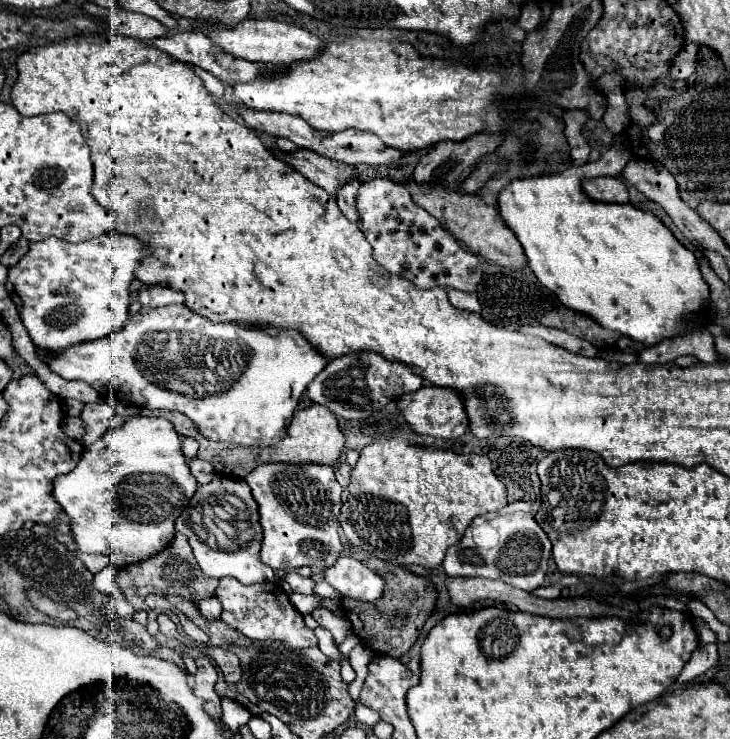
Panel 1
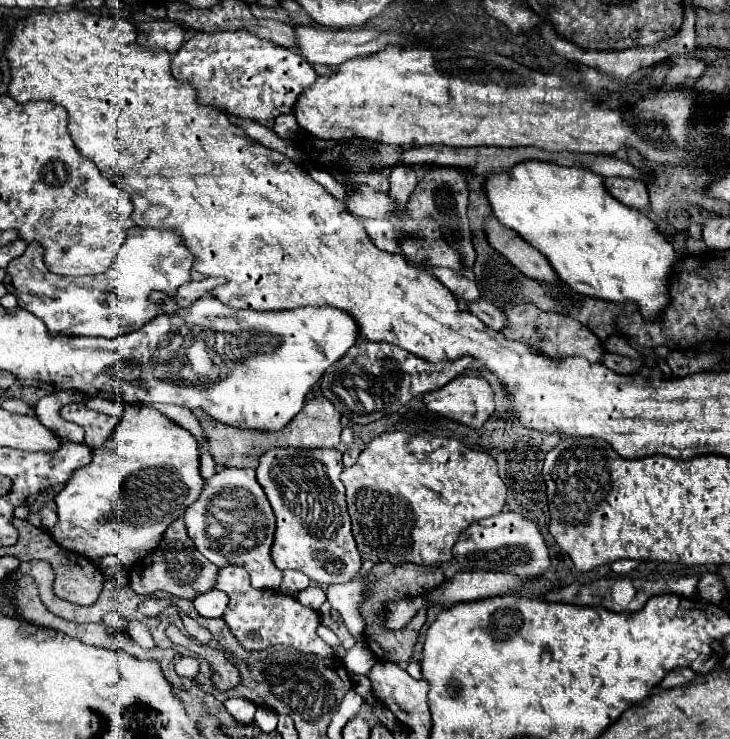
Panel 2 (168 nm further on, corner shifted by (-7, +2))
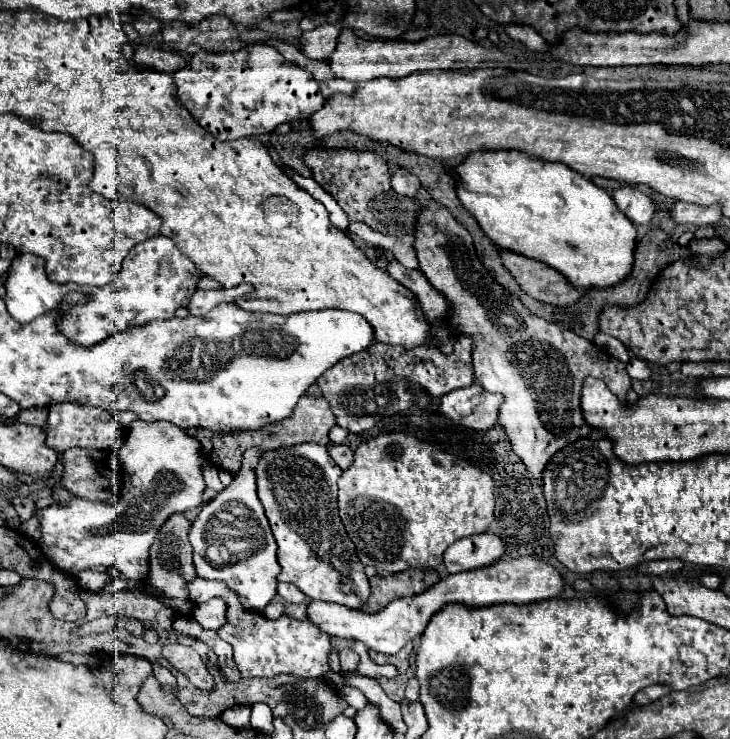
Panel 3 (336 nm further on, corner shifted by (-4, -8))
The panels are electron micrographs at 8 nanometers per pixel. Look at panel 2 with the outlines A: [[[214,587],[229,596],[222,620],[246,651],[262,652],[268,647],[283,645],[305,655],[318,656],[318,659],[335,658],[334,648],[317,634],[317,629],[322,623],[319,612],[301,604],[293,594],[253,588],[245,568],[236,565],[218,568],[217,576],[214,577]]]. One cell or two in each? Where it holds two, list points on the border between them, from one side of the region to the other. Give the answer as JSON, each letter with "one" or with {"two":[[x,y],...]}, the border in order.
{"A":"one"}

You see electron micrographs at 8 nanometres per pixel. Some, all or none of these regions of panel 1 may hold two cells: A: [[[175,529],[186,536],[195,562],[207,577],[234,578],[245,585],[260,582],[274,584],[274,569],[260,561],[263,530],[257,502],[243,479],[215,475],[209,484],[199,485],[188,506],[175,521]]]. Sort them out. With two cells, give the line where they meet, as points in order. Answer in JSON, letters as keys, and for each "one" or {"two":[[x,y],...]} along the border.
{"A":"one"}

